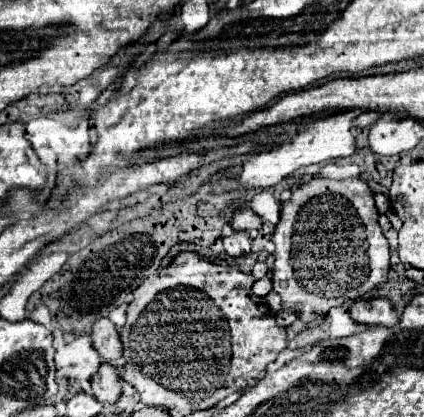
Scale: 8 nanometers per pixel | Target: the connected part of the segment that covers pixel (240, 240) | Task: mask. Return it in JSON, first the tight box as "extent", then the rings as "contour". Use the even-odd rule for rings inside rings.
{"extent":[222,232,250,256],"contour":[[[232,232],[230,236],[222,238],[224,250],[228,256],[242,256],[250,252],[250,236],[248,232]]]}

